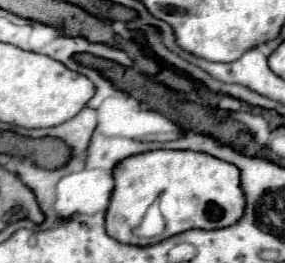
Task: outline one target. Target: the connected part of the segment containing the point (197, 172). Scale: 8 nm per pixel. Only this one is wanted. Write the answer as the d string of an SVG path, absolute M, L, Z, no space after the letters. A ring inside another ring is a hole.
M152 150L144 154L130 156L114 168L114 192L112 202L106 212L106 232L110 238L132 244L132 246L150 246L158 244L170 236L182 234L186 230L220 230L236 224L246 208L244 190L240 186L240 170L202 152L190 150ZM162 196L162 212L166 228L160 236L138 238L134 230L144 218L144 210Z

